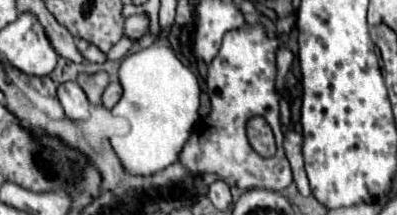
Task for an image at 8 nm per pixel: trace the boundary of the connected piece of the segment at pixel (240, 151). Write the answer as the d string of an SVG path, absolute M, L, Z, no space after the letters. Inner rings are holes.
M250 24L240 30L226 34L218 58L208 66L208 94L212 102L210 124L202 122L188 138L178 160L190 174L216 174L228 186L240 190L250 188L268 188L284 190L292 182L290 164L282 148L282 130L280 130L280 112L278 112L278 94L276 94L276 46L280 40L266 36L260 24ZM252 116L264 116L270 120L270 128L276 136L276 154L272 158L258 156L246 138L246 122Z

